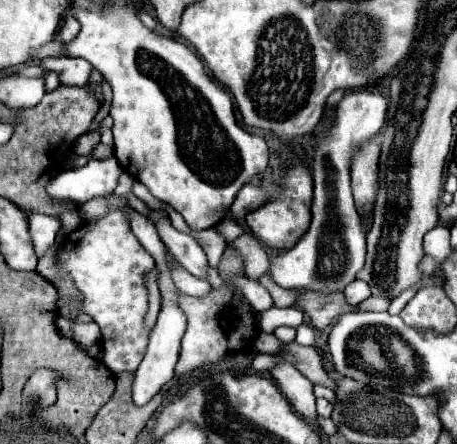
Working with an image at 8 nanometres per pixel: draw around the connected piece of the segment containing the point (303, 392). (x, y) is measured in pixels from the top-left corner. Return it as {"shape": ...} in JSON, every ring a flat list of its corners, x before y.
{"shape":[[279,356,279,360,277,360,277,364,269,370,269,374,275,378,275,384,279,386,279,390,285,394,285,398,293,404,293,408,305,418,305,422,309,422,309,424,313,424,315,428,319,428,319,424,317,424,317,412,315,412,315,396,313,396,313,384,291,364,291,362,287,362,283,356]]}

